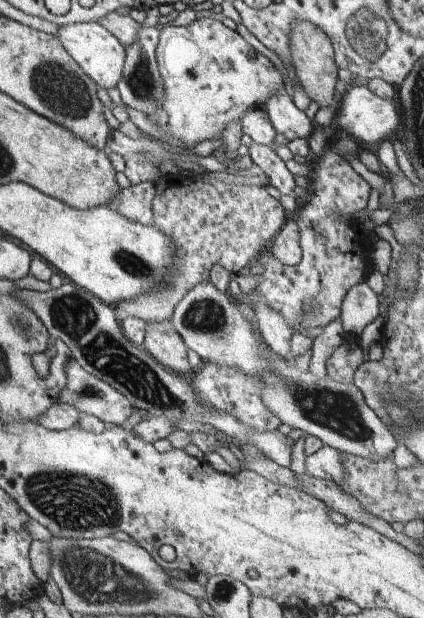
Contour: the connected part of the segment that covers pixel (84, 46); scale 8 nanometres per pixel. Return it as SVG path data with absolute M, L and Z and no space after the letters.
M88 22L61 26L55 36L96 85L105 90L118 87L124 75L126 47L117 40L113 33L107 31L99 22Z

